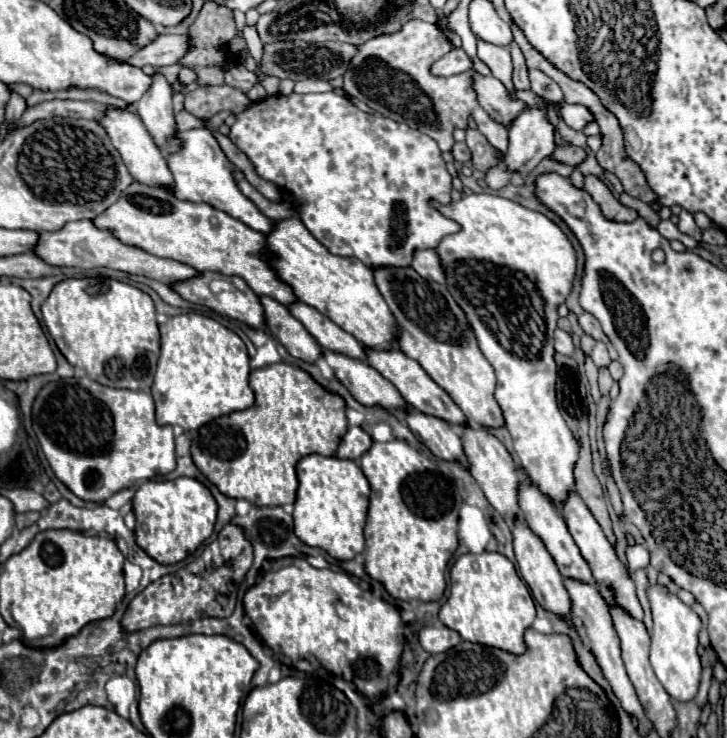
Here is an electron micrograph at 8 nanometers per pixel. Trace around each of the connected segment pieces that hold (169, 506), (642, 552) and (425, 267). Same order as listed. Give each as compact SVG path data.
M178 477L174 481L144 481L132 499L136 515L136 543L158 563L174 565L194 553L214 531L218 505L212 493L196 479Z
M634 545L634 547L628 547L626 551L628 555L628 561L630 561L630 573L634 573L638 567L646 567L650 563L650 557L648 557L648 551L642 547L642 545Z
M424 249L414 253L414 261L412 261L412 269L426 281L436 281L436 283L444 283L444 269L440 263L440 257L434 249Z

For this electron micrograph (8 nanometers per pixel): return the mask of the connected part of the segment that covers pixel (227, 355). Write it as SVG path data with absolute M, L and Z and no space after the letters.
M198 313L168 317L160 325L162 351L152 383L158 425L180 425L182 429L198 429L204 423L232 411L254 405L254 391L248 385L248 353L242 339L214 321Z

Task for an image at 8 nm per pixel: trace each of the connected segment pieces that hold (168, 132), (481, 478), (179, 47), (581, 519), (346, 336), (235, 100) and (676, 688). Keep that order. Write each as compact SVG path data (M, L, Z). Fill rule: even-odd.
M160 73L154 75L152 87L136 103L136 109L138 109L138 117L142 119L156 147L162 153L172 155L180 151L182 139L178 137L178 127L172 111L172 91L164 75Z
M466 425L462 429L462 445L464 445L464 453L468 457L470 473L478 481L488 503L504 517L504 521L518 519L520 517L520 505L518 505L520 475L518 475L518 467L512 461L506 447L494 435L490 435L486 429L476 427L476 425Z
M160 35L156 41L140 49L134 57L126 59L132 65L174 65L186 57L190 51L190 37L188 35Z
M574 491L570 493L570 497L562 505L562 513L564 513L564 519L566 519L566 525L570 529L572 539L576 541L582 557L588 561L588 565L592 569L594 585L598 587L598 591L604 597L604 601L610 607L614 607L614 605L622 607L634 619L642 619L644 611L642 611L642 605L640 605L640 601L636 597L636 587L634 587L634 581L632 581L626 565L616 557L614 547L608 543L608 539L602 533L598 521L594 521L594 515L590 513L590 509L586 509L586 505L582 505L582 499L578 497L578 493L574 493Z
M296 301L294 305L290 305L288 309L308 329L308 333L312 333L316 337L316 341L324 349L348 355L352 359L366 361L364 347L350 333L346 333L344 329L340 329L336 323L332 323L326 315L322 315L314 307L310 307L306 303L300 303L300 301Z
M214 85L214 87L198 87L186 93L184 109L196 117L212 117L218 111L242 113L250 105L248 97L230 87L230 85Z
M662 585L650 587L648 599L650 599L650 607L652 607L652 617L654 617L652 649L650 649L652 669L672 699L694 701L694 697L698 693L700 677L702 677L702 663L696 653L698 633L700 633L700 617Z

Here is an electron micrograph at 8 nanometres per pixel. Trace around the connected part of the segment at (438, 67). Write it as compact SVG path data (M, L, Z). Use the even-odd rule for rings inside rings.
M452 49L438 63L434 63L434 75L458 75L472 69L472 59L464 49Z

